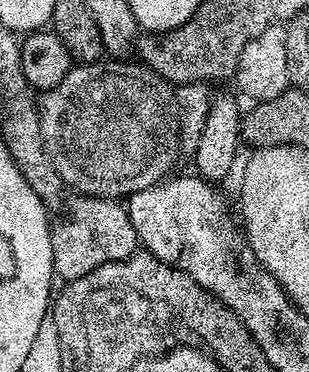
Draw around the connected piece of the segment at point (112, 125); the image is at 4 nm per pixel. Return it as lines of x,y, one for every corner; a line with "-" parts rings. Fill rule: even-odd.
131,60
97,61
95,62
95,69
77,70
74,74
67,74
65,80
61,80
61,84
57,84
51,90
42,91
41,97
38,99
39,127
41,128
41,136
45,144
45,152
53,164
57,176
61,176
64,187
71,189
72,186
73,189
80,190
80,195
89,198
126,199
130,195
164,181
172,173
171,165
174,164
175,157
181,154
179,116
175,109
175,91
172,83
166,82
160,74
153,73
146,66
132,62

